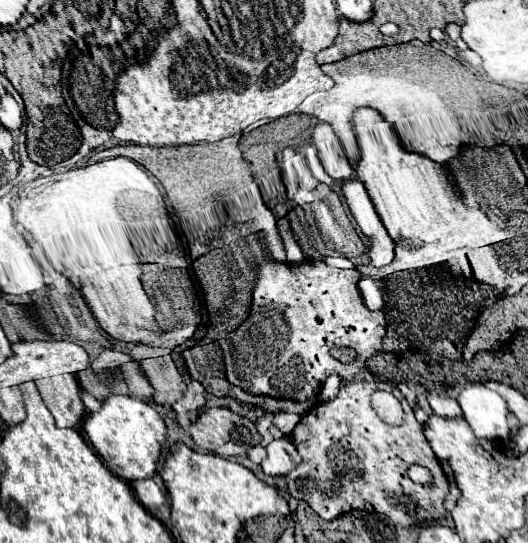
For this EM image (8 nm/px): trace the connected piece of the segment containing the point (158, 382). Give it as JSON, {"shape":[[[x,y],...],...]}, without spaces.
{"shape":[[[136,344],[130,350],[132,360],[136,360],[148,378],[150,386],[154,388],[154,402],[156,404],[174,404],[186,392],[186,382],[178,372],[170,350],[164,348],[148,348],[144,344]]]}

